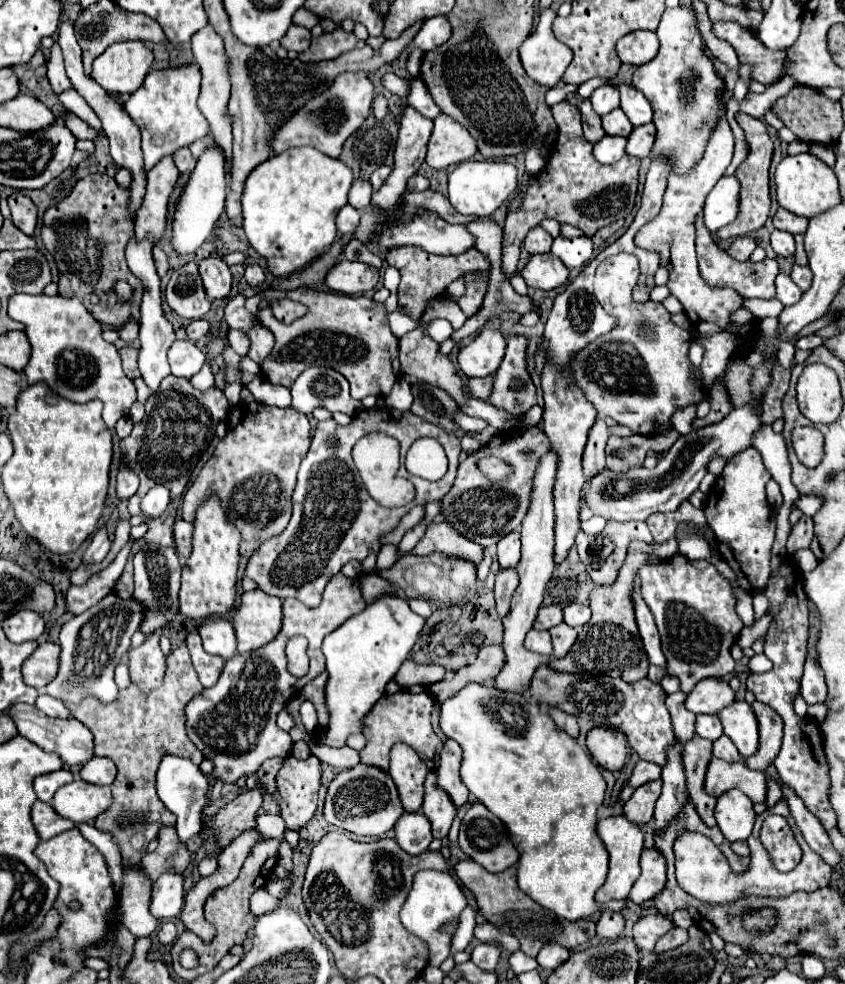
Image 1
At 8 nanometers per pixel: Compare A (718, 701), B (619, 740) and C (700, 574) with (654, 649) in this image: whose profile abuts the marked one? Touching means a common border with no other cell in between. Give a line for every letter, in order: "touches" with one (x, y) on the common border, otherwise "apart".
A: apart
B: apart
C: touches (655, 624)

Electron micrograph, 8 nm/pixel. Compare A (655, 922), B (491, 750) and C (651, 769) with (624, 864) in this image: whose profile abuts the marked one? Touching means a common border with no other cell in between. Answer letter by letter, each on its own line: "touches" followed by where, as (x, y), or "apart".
A: apart
B: touches (607, 871)
C: apart

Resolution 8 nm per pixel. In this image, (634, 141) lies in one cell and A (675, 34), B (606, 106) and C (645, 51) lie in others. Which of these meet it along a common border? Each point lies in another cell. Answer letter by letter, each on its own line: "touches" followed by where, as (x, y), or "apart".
A: touches (654, 138)
B: apart
C: apart

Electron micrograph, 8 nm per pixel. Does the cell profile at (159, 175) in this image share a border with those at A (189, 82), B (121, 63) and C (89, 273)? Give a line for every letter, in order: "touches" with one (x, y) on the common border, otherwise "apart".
A: touches (157, 162)
B: apart
C: touches (133, 225)

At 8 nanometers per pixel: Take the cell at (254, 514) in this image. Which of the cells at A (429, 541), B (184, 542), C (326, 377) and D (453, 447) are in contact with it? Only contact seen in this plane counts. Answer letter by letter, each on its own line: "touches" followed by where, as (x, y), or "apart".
A: apart
B: touches (186, 520)
C: touches (299, 411)
D: touches (291, 500)

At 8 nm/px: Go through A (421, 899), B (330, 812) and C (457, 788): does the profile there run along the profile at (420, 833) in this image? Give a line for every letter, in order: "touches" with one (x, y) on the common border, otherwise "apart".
A: apart
B: touches (397, 820)
C: apart

